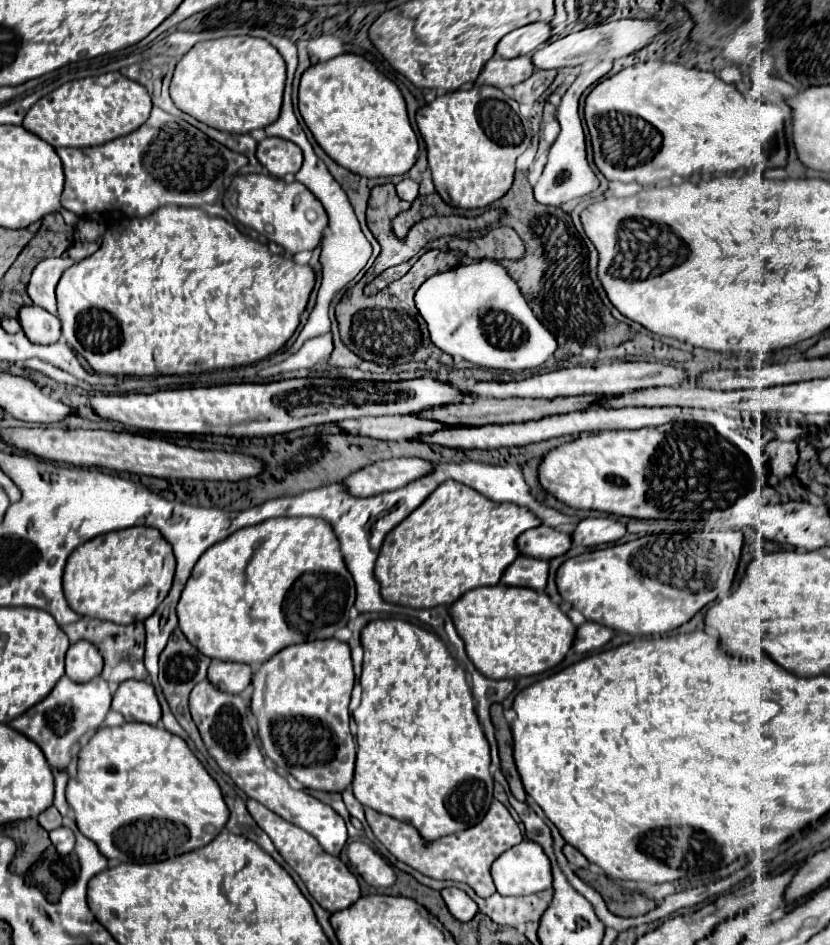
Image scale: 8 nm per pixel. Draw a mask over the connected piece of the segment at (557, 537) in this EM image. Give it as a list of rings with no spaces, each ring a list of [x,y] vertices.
[[[540,524],[536,528],[522,532],[516,540],[516,548],[522,556],[532,556],[532,558],[540,558],[540,560],[550,560],[554,556],[568,552],[570,544],[572,544],[570,534],[548,528],[546,524]]]

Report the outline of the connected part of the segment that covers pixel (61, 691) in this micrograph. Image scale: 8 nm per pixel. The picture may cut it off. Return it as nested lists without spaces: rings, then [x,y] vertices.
[[[64,676],[40,704],[36,704],[34,708],[18,716],[14,724],[10,722],[10,726],[14,726],[14,730],[22,732],[30,740],[34,740],[44,752],[50,766],[66,768],[70,764],[70,746],[76,740],[80,740],[88,730],[96,730],[102,726],[110,710],[110,700],[112,700],[112,694],[104,678],[96,676],[86,684],[76,684]]]

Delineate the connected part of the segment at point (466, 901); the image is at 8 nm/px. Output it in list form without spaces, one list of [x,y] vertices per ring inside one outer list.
[[[446,888],[442,890],[442,898],[450,910],[450,914],[460,920],[460,922],[468,922],[474,918],[474,914],[478,912],[476,902],[462,890],[458,888]]]

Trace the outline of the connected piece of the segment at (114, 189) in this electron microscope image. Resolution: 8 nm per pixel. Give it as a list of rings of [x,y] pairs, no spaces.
[[[152,108],[150,120],[124,138],[92,148],[58,148],[56,152],[65,174],[62,208],[78,216],[98,216],[104,222],[118,216],[144,218],[166,204],[212,204],[224,178],[248,164],[246,156],[228,150],[160,108]]]

